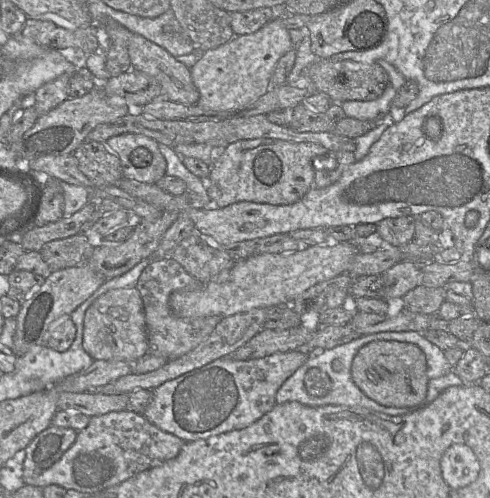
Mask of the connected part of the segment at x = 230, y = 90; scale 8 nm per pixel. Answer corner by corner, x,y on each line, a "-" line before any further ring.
275,17
257,32
234,36
229,42
215,49
198,52
198,60
190,68
192,81
200,98
197,103
203,109
215,112
237,112
257,101
271,87
271,77
279,59
293,49
289,29
282,23
281,17

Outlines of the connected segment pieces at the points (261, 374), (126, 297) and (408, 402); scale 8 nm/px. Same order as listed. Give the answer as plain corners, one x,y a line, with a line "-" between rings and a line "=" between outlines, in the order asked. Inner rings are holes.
296,349
244,361
230,356
216,359
154,389
153,400
143,416
185,442
246,428
273,409
279,388
308,357
=
136,287
109,290
88,307
83,320
82,346
93,360
136,362
148,353
144,305
=
374,341
363,346
351,368
355,385
370,399
386,407
416,409
426,403
429,378
424,352
415,344

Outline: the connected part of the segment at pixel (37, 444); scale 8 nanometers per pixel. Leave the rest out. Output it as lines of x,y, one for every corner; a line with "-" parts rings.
50,425
26,446
22,453
23,475
34,477
51,467
75,442
77,431

